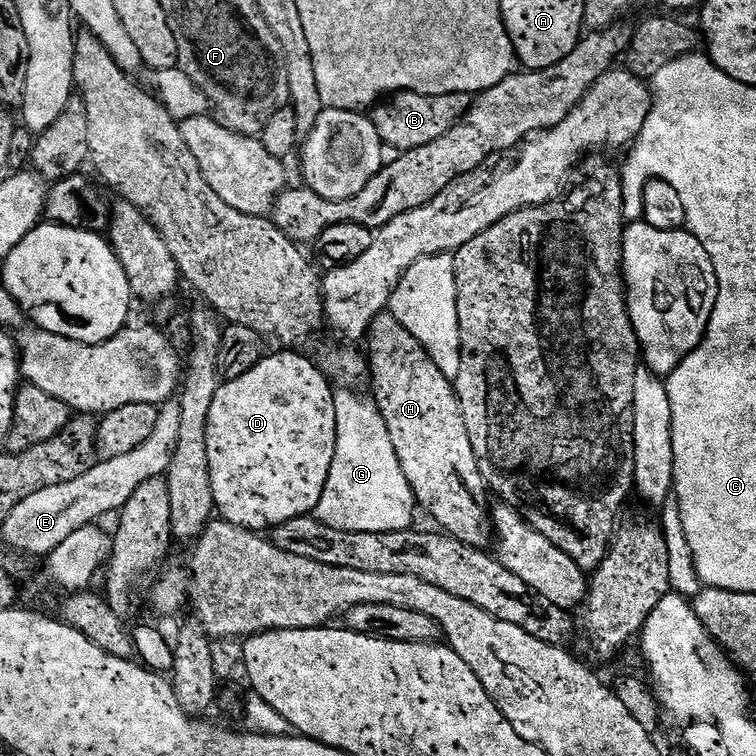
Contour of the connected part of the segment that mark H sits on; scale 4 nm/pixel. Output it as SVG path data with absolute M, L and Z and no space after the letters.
M385 310L376 315L368 327L367 344L366 355L372 384L370 392L386 422L386 430L390 430L390 442L394 442L394 454L398 454L402 474L406 474L406 482L410 482L412 497L421 509L428 508L429 514L436 519L437 529L466 546L487 549L488 543L491 545L494 540L492 514L489 505L484 505L489 493L474 454L474 446L470 442L470 434L466 430L466 418L456 397L453 381L448 380L442 370L438 370L434 358L430 358L422 342L418 342L418 338L414 338L414 334L410 334L410 330L406 330L406 326L402 326L402 322L398 322L391 311Z

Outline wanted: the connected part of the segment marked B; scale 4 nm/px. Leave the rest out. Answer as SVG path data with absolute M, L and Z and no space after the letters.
M397 92L391 98L377 103L371 109L372 125L378 130L381 140L389 149L396 148L397 153L409 152L418 146L426 146L442 138L467 115L473 104L473 97L467 92L449 96L423 96L413 92Z

